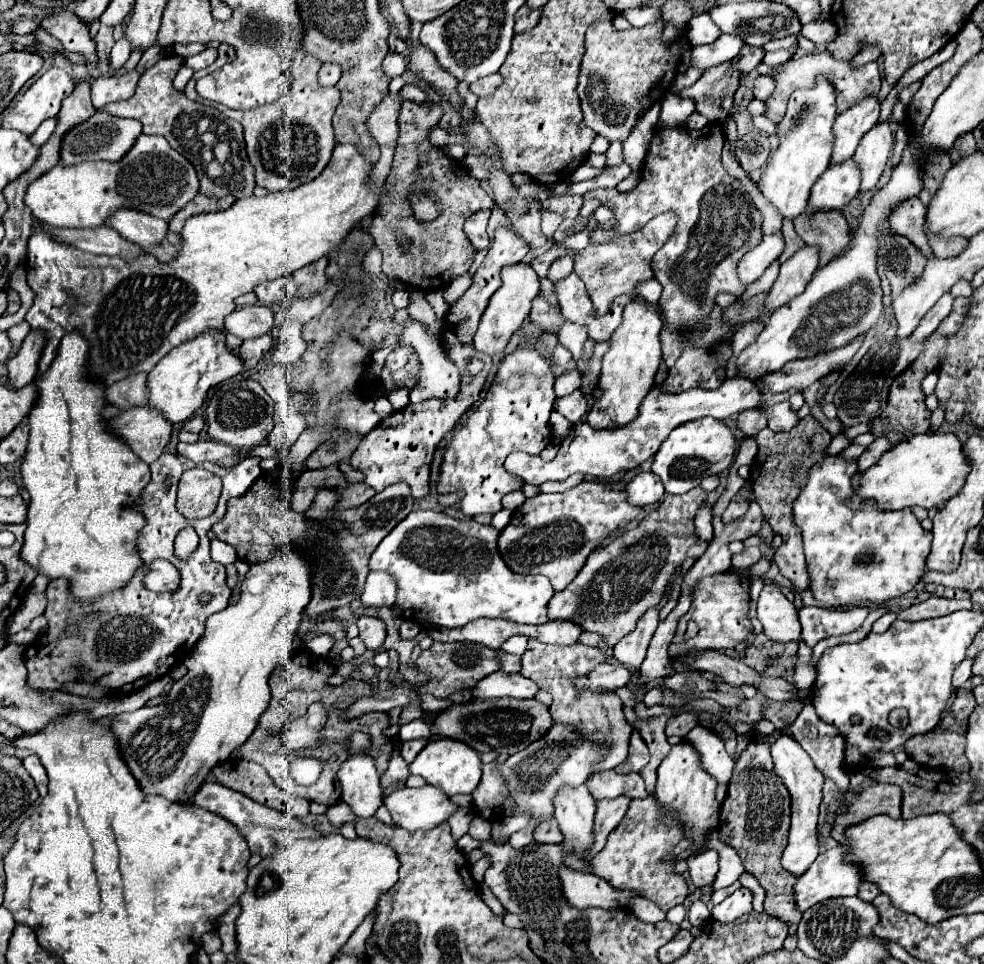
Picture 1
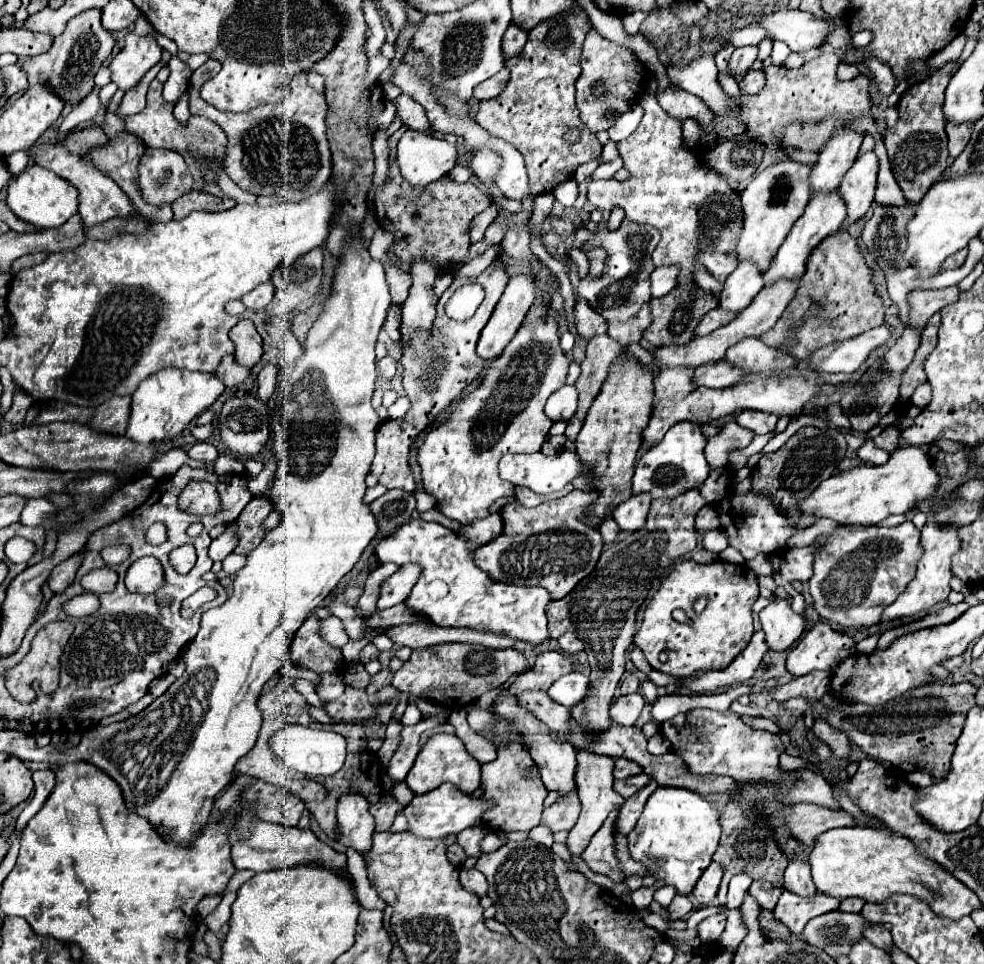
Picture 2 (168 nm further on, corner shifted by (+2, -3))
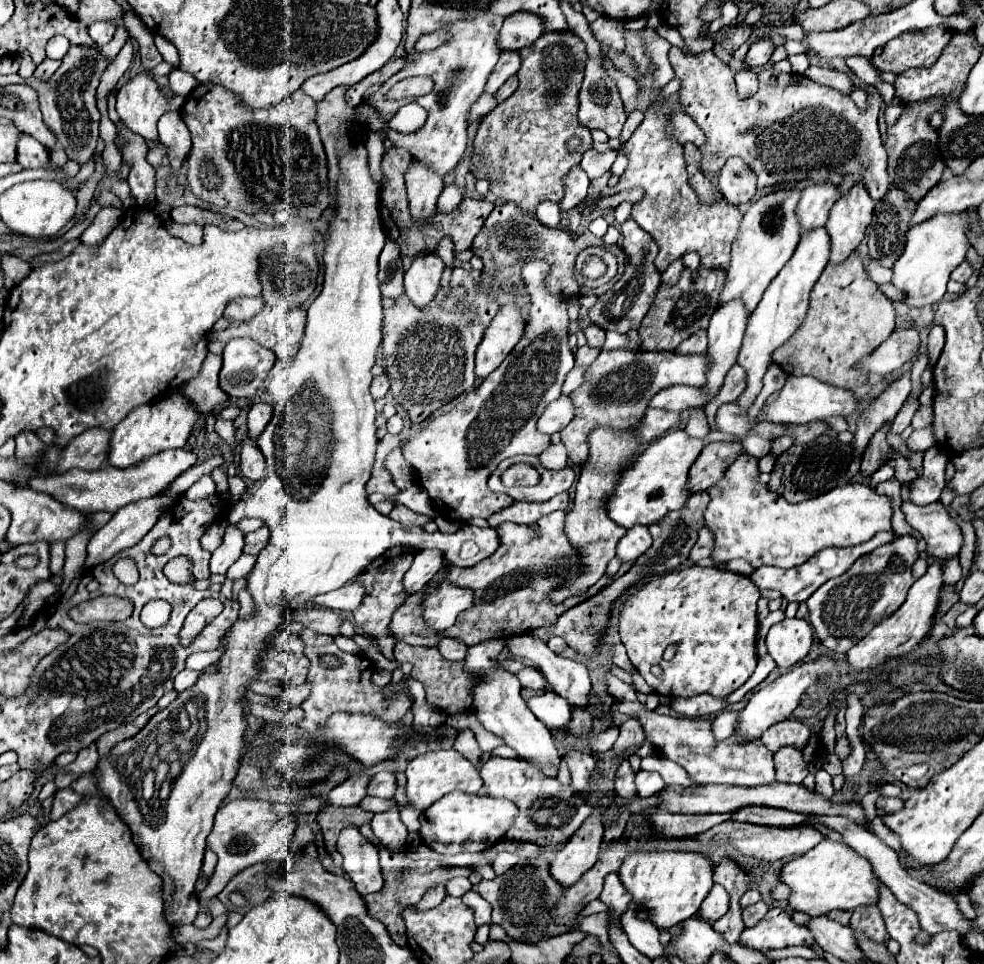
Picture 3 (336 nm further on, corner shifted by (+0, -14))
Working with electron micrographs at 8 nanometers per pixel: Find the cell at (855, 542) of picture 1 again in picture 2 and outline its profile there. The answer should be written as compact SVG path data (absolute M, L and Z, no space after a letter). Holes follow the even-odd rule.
M911 521L897 527L835 527L827 541L815 547L813 553L815 559L809 591L815 611L823 619L841 625L845 631L879 623L885 607L889 607L899 593L905 591L915 575L919 555L923 553L919 535L921 531Z

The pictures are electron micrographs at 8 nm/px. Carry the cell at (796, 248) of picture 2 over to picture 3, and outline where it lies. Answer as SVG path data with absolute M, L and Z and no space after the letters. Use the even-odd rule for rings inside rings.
M817 228L809 234L803 234L797 244L797 250L793 252L793 258L783 266L783 270L777 274L777 278L773 278L773 282L769 284L769 290L765 290L759 306L749 316L743 346L739 350L739 358L737 358L737 364L741 364L747 372L747 388L737 398L737 404L743 412L747 412L747 408L755 402L757 394L763 388L763 376L765 376L767 368L773 364L773 360L771 360L773 350L777 350L781 344L785 344L793 336L793 332L801 326L801 322L805 320L807 306L809 306L809 292L811 292L813 284L817 282L819 274L823 272L823 268L827 266L827 260L829 260L827 230Z

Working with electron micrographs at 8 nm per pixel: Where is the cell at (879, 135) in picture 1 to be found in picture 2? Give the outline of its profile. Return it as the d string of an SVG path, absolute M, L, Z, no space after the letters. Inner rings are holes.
M867 151L857 157L853 167L845 173L839 193L847 201L847 221L841 229L847 229L849 223L857 221L869 211L877 187L877 171L879 161L875 159L875 151Z

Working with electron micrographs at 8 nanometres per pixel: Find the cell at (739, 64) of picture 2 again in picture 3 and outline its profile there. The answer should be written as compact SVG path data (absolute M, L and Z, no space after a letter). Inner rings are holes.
M765 34L765 40L763 40L763 38L757 38L757 40L751 44L749 52L747 52L747 58L745 58L747 68L757 68L757 66L761 66L761 64L763 64L763 66L769 64L769 58L771 58L773 50L775 50L775 44L771 42L769 34Z

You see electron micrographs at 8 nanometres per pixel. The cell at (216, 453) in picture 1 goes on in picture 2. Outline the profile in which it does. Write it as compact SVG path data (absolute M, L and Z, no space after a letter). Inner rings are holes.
M195 443L191 449L189 449L189 453L187 453L191 459L201 459L201 461L205 461L205 463L213 463L215 461L215 457L217 457L217 449L215 449L215 445L211 445L211 443Z

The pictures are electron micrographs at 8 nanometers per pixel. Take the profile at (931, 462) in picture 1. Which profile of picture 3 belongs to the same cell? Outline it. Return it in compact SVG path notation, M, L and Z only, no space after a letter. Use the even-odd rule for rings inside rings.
M745 452L735 458L725 476L707 492L711 502L705 508L703 522L715 538L715 546L709 556L715 562L743 558L755 568L763 564L793 568L807 562L823 548L863 544L877 532L891 530L891 500L871 490L869 484L851 482L821 494L819 498L791 504L785 498L773 494L767 484L759 482L757 458Z

